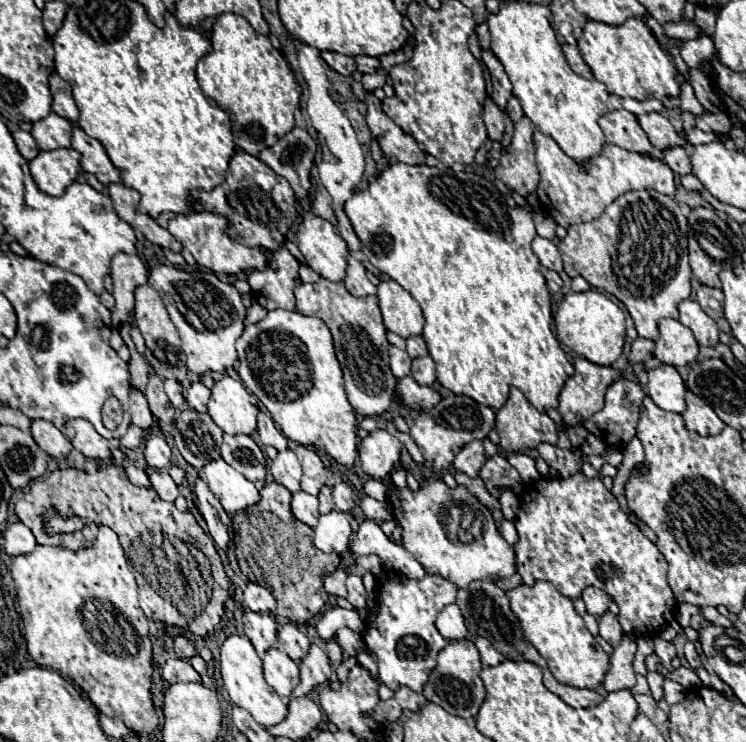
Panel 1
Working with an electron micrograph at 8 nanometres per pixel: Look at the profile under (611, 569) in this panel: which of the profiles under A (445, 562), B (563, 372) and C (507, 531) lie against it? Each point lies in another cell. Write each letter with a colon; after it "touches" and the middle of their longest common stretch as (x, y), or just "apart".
A: touches (514, 558)
B: apart
C: touches (516, 532)

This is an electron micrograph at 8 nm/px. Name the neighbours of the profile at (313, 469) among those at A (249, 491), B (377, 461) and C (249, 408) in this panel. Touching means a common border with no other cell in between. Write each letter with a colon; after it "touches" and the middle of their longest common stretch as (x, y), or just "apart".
A: apart
B: apart
C: apart

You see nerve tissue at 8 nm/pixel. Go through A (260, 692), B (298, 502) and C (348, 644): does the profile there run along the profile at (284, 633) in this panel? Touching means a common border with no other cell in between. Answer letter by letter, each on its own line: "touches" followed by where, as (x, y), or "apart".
A: apart
B: apart
C: apart

